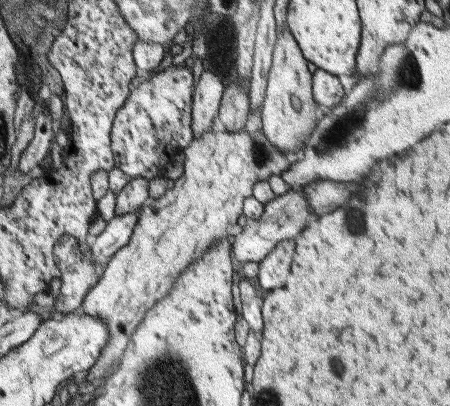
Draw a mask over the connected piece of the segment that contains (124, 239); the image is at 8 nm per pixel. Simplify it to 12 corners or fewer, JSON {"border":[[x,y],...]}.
{"border":[[139,211],[115,214],[90,241],[100,270],[131,239]]}

